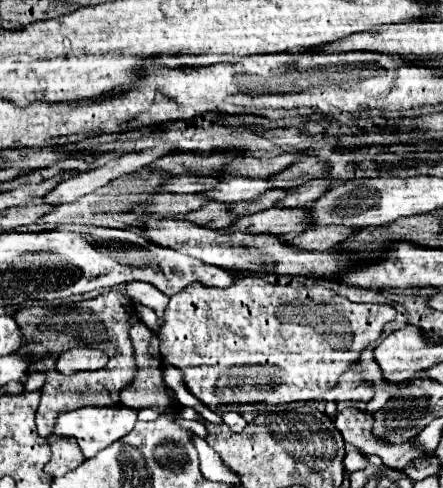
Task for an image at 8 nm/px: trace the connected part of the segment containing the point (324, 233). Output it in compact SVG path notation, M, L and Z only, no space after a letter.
M316 225L300 233L292 245L300 245L302 249L330 249L358 231L360 229L350 229L348 225Z

